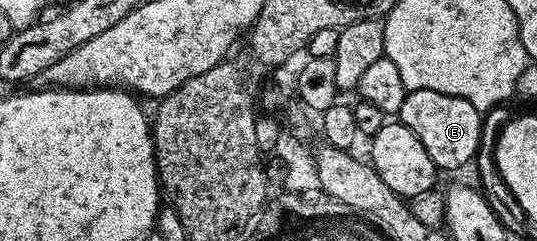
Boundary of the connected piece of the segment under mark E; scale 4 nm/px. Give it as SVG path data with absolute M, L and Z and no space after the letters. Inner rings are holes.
M411 90L406 92L399 114L401 124L415 131L415 139L423 143L427 155L436 163L438 170L454 171L461 164L474 160L477 156L483 113L476 110L467 99L455 95L440 94L433 90Z

